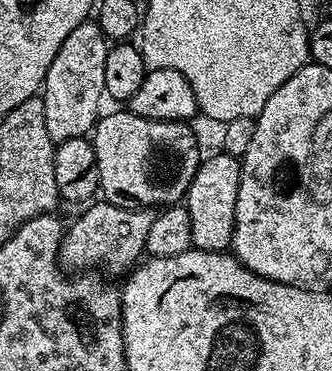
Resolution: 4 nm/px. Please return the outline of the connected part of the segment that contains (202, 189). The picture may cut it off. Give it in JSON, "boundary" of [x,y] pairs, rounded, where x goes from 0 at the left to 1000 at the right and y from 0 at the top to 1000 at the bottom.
{"boundary":[[[648,407],[648,420],[633,420],[605,434],[560,515],[554,553],[575,588],[575,652],[581,666],[617,679],[678,679],[696,666],[705,642],[705,580],[711,577],[711,512],[723,501],[723,458],[729,445],[720,423],[690,420],[684,410]]]}

